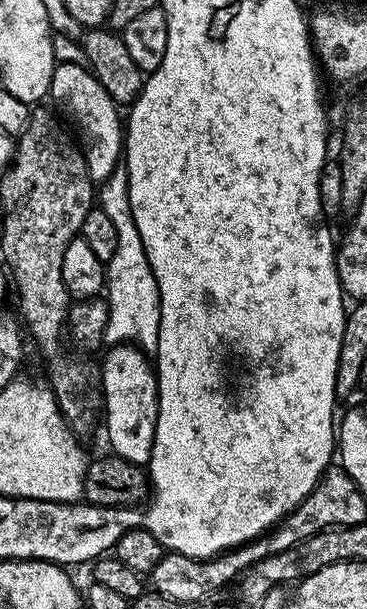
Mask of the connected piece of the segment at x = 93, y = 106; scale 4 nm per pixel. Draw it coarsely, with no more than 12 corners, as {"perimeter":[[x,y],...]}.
{"perimeter":[[54,64],[49,97],[95,183],[123,157],[117,102],[84,64]]}

